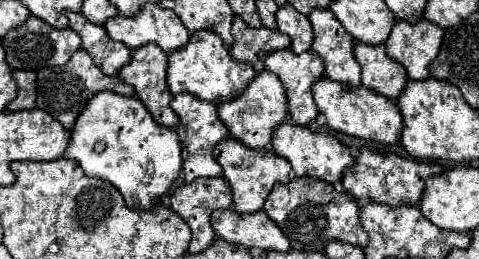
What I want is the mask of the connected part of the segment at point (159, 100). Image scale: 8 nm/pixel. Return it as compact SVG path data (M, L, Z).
M146 44L132 54L132 62L126 64L118 72L118 76L136 90L138 98L144 102L144 106L154 116L154 120L158 120L162 126L176 128L178 126L178 116L170 108L170 102L172 102L174 96L172 96L172 92L168 90L168 84L166 84L166 68L168 68L168 54L162 52L162 48L158 44Z

